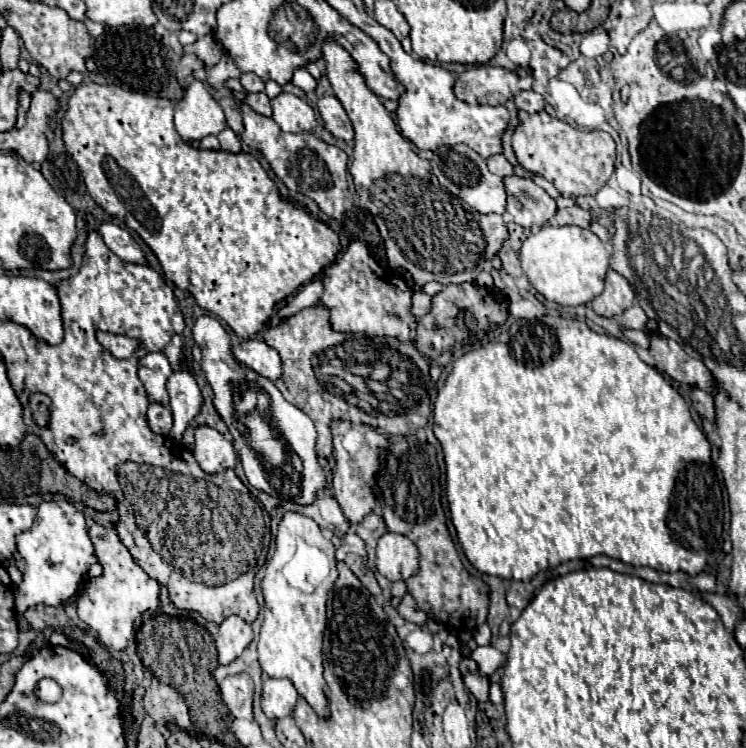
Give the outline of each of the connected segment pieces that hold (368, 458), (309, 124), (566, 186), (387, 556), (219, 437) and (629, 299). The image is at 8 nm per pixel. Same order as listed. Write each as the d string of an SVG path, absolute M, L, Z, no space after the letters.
M336 421L332 425L336 471L332 479L332 491L342 507L344 517L350 523L362 523L362 519L376 507L376 473L382 465L380 451L388 447L388 437L380 435L374 427L354 425L348 421Z
M280 93L278 97L274 97L272 101L272 119L280 125L282 131L288 133L302 133L302 131L314 131L318 121L316 121L316 113L314 109L298 99L296 95L290 93Z
M520 111L518 117L520 117L520 125L516 127L516 131L512 135L512 149L514 149L514 155L516 155L518 163L526 171L540 173L542 177L546 177L548 181L554 183L554 187L558 189L558 193L562 197L570 197L570 199L576 199L580 195L596 195L596 191L602 185L606 185L606 181L614 173L614 161L616 161L616 143L606 131L576 129L562 119L550 117L546 111L534 113L534 115L530 115L526 111Z
M384 533L376 547L376 569L390 581L408 579L418 571L416 545L398 533Z
M202 425L194 429L194 457L206 473L218 473L234 467L236 453L232 443L214 427Z
M610 269L606 275L606 287L592 301L592 309L602 317L618 319L632 303L634 303L634 291L630 283L620 273Z

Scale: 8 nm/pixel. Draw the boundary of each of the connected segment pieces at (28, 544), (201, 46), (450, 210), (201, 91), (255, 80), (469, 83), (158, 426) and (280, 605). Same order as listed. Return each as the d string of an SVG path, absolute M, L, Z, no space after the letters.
M68 499L40 503L32 529L20 533L16 537L16 545L20 557L26 561L24 581L14 595L18 613L24 613L28 607L38 603L52 607L64 605L78 591L80 581L84 579L84 573L88 573L90 565L96 563L94 547L84 523L84 513L78 511Z
M204 35L204 37L200 37L194 45L186 45L184 51L186 51L186 53L194 53L196 57L200 57L200 59L206 63L206 67L216 65L216 63L220 61L220 57L224 55L224 49L220 47L220 43L216 43L214 35Z
M326 41L322 47L322 55L326 61L328 69L328 79L334 87L334 95L340 99L342 107L346 109L354 131L356 131L356 145L354 145L354 161L350 167L350 173L354 177L356 193L360 199L360 207L366 209L384 241L384 249L388 255L388 263L392 267L404 267L412 279L416 281L416 287L422 287L428 281L436 281L440 285L450 285L450 283L466 283L466 281L476 281L480 269L480 263L486 259L492 259L500 251L504 241L509 237L508 230L503 221L502 215L476 215L476 223L472 225L462 225L460 219L456 217L454 207L450 205L450 193L436 183L432 185L432 175L430 175L430 163L426 159L420 159L414 153L412 143L402 137L398 131L392 113L382 105L380 97L376 97L364 83L362 75L356 71L358 65L350 57L348 51L344 51L340 45L334 41Z
M194 81L186 89L182 101L176 103L174 125L185 142L200 141L206 135L218 135L226 127L226 119L222 107L208 93L206 85Z
M244 73L244 75L240 77L240 83L242 83L242 87L244 87L248 93L264 91L264 81L262 81L258 75L252 75L252 73Z
M476 65L456 75L454 95L472 105L504 105L518 93L518 75L492 65Z
M150 403L148 407L148 427L158 435L168 435L172 429L172 413L160 403Z
M286 513L278 525L276 551L262 579L266 613L258 639L258 663L268 677L290 679L298 695L308 701L320 719L328 719L326 681L322 677L322 639L326 605L338 577L332 541L320 527L300 515Z

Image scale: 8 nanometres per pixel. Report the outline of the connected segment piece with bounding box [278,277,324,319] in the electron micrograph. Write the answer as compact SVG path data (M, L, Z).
M322 277L312 279L312 281L306 283L306 285L294 295L294 299L278 313L280 319L286 319L286 317L294 315L296 311L302 311L302 309L306 309L306 307L312 307L312 305L320 303L322 293L324 293L324 281L322 281Z

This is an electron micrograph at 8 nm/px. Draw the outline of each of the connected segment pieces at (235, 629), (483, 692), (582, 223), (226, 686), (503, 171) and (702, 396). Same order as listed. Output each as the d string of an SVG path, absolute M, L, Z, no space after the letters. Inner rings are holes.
M230 615L226 621L222 621L220 631L216 635L216 647L218 647L218 661L222 665L228 665L232 659L242 655L242 651L252 641L252 627L236 617Z
M480 671L466 673L464 675L464 685L470 689L470 693L478 701L488 701L488 685L490 685L490 679L486 675L482 675Z
M572 205L572 207L564 207L564 209L558 209L556 215L548 221L548 223L554 223L554 225L578 225L578 227L588 227L592 221L592 215L584 209L580 209L578 205Z
M248 673L228 675L220 683L220 693L222 693L222 699L234 717L242 717L242 719L250 719L250 721L254 719L252 717L254 681Z
M500 153L500 155L492 155L486 159L488 161L488 169L500 177L506 177L506 175L514 175L514 169L510 165L510 161Z
M688 387L688 391L690 391L690 399L692 399L694 409L696 409L702 417L714 421L714 401L712 401L712 397L708 395L708 391L700 391L698 387Z

